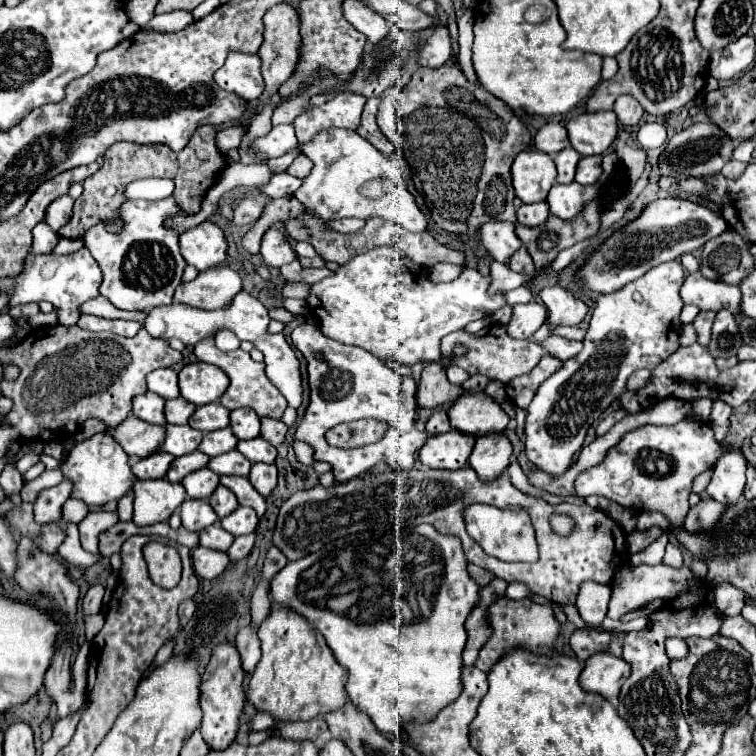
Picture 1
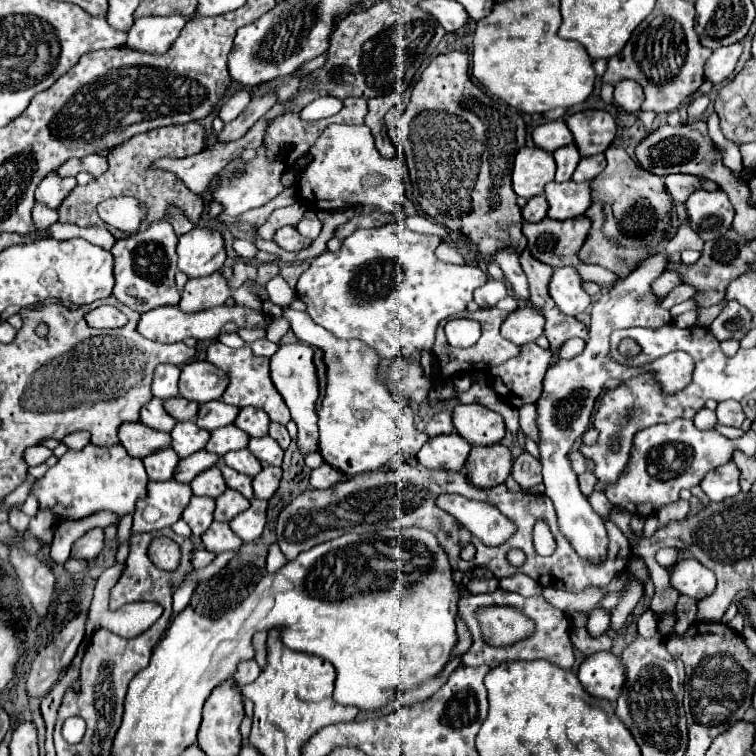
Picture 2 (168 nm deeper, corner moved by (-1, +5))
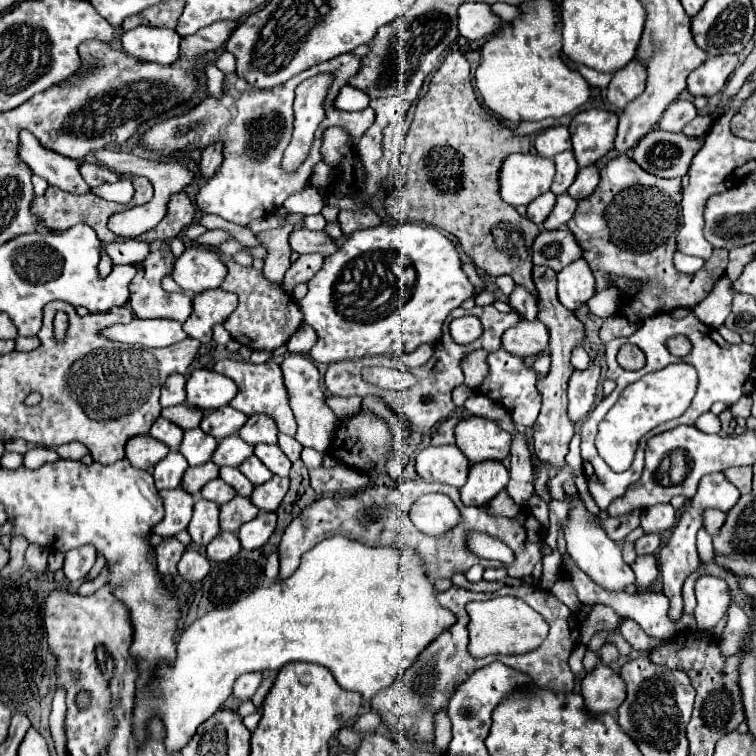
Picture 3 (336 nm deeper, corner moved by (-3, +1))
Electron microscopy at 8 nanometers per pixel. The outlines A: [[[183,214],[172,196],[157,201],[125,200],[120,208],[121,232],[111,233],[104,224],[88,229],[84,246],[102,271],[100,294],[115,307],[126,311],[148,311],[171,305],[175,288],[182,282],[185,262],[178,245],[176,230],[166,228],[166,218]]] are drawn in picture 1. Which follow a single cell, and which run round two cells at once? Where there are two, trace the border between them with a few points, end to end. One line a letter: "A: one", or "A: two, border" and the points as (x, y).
A: one

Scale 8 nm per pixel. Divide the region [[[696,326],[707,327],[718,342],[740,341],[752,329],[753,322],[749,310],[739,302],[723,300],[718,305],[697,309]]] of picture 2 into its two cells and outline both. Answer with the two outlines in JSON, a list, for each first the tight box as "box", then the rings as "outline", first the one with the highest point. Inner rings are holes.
[{"box":[695,300,727,327],"outline":[[[723,300],[718,305],[709,307],[709,308],[699,308],[697,309],[697,318],[695,325],[699,327],[710,327],[711,322],[717,318],[718,313],[723,310],[724,306],[726,306],[727,300]]]},{"box":[708,300,753,343],"outline":[[[732,300],[727,301],[726,306],[718,313],[708,329],[720,343],[724,340],[740,341],[752,327],[753,322],[749,310]]]}]

